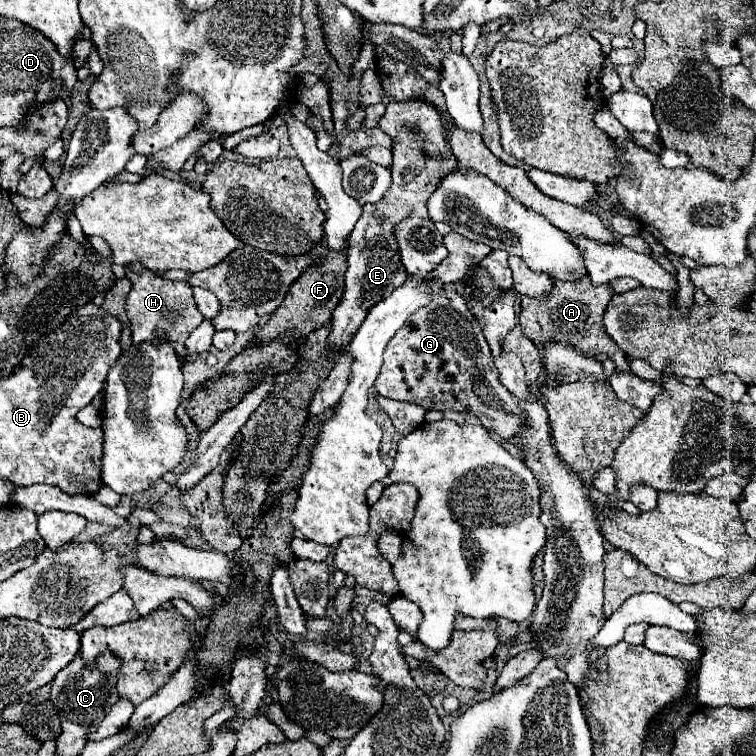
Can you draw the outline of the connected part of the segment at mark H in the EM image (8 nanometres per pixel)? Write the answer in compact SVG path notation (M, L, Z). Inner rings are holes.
M126 269L126 277L132 281L132 289L128 293L124 309L126 309L128 321L130 321L134 345L140 345L146 341L156 343L158 341L156 329L160 329L164 333L164 337L168 339L168 343L172 345L172 349L178 353L178 357L184 359L188 355L186 339L204 321L204 315L200 313L200 309L196 307L196 301L192 297L192 287L186 281L166 279L150 269L144 269L140 273Z

